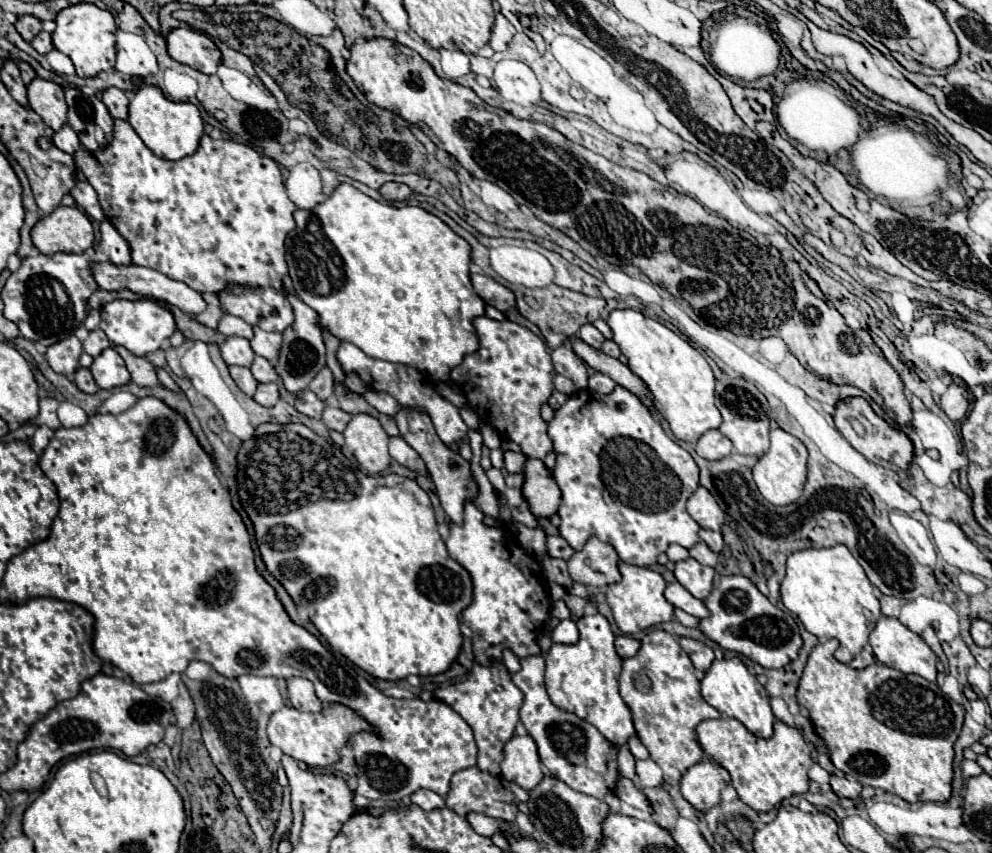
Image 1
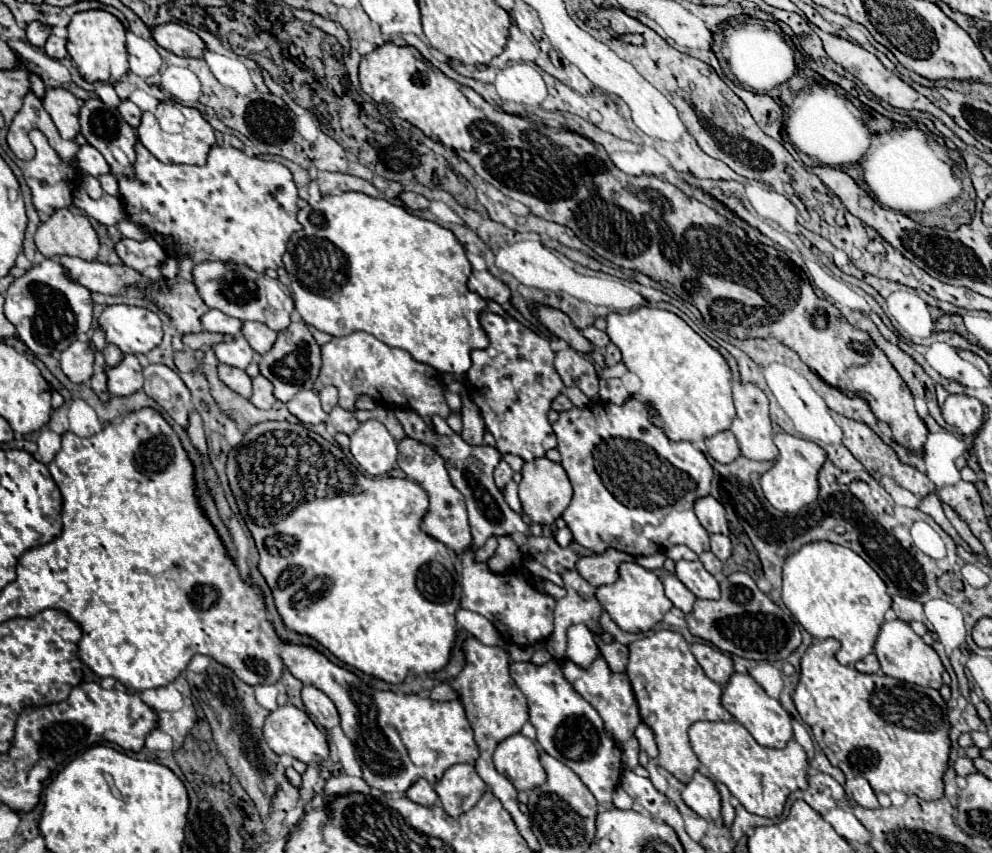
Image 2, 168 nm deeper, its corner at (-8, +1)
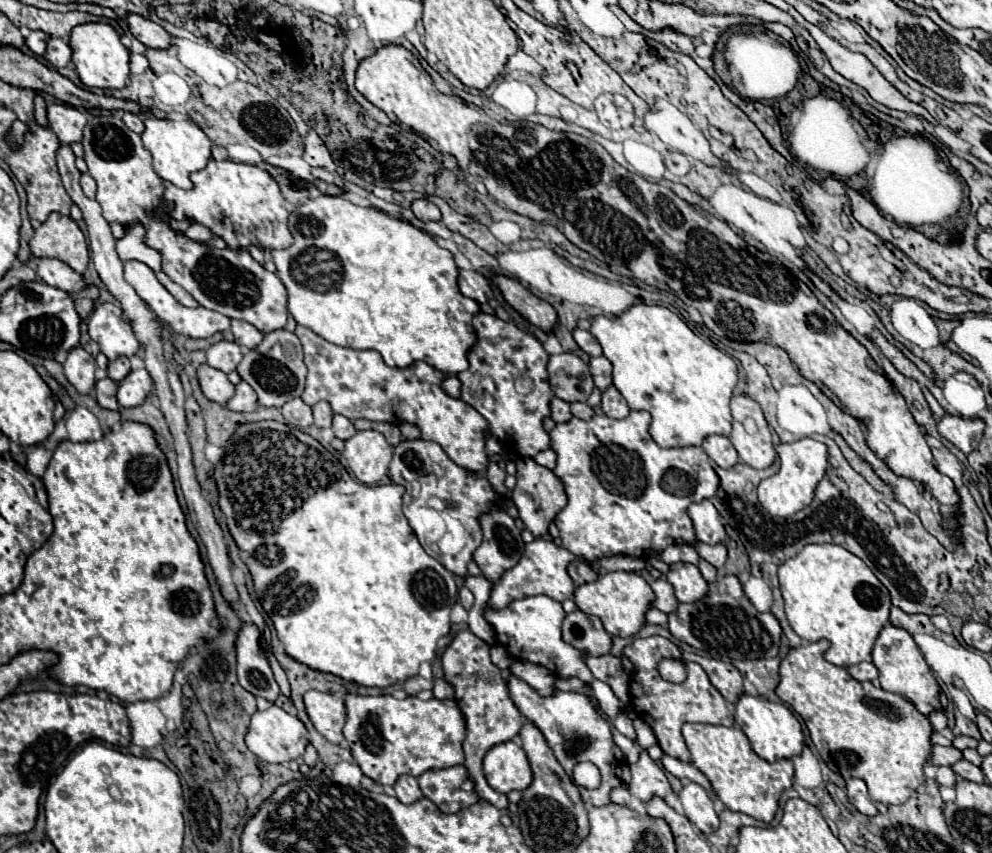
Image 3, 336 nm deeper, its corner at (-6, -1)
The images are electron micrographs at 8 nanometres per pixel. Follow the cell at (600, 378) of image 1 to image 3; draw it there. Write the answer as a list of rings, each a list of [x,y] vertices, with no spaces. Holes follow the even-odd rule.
[[[610,386],[602,394],[602,412],[610,418],[626,418],[630,414],[626,400],[622,400],[622,396],[618,396],[618,390],[614,386]]]

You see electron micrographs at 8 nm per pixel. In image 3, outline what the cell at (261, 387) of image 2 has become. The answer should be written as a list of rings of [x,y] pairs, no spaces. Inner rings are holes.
[[[246,382],[236,384],[236,394],[234,394],[224,406],[226,406],[228,410],[232,410],[232,412],[252,412],[252,410],[258,408],[254,390],[252,390]]]

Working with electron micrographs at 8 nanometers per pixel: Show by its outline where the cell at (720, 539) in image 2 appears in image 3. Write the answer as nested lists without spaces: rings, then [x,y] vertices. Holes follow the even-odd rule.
[[[696,544],[696,552],[700,554],[702,560],[710,562],[716,568],[720,568],[726,562],[726,558],[728,558],[728,552],[726,552],[724,544],[714,544],[714,546],[710,546],[710,544]]]

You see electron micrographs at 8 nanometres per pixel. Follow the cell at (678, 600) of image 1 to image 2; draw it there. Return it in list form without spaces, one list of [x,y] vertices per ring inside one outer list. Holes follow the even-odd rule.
[[[668,576],[662,580],[664,582],[664,590],[666,590],[666,596],[672,600],[672,604],[676,608],[680,608],[682,612],[692,612],[694,608],[694,602],[696,602],[696,596],[676,578],[676,576]]]

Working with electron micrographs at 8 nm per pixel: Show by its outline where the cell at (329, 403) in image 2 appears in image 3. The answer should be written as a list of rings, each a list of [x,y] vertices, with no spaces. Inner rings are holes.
[[[326,402],[314,404],[314,406],[312,406],[312,414],[314,414],[314,426],[316,426],[316,428],[330,428],[330,426],[332,426],[334,412],[332,412],[330,404],[326,404]]]

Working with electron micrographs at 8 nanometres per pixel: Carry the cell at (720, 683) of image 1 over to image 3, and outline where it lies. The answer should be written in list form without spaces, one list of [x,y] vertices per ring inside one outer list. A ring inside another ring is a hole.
[[[742,694],[736,704],[736,722],[748,736],[752,750],[766,762],[776,762],[782,758],[794,758],[804,748],[804,734],[798,718],[780,702],[770,702],[762,696]]]

